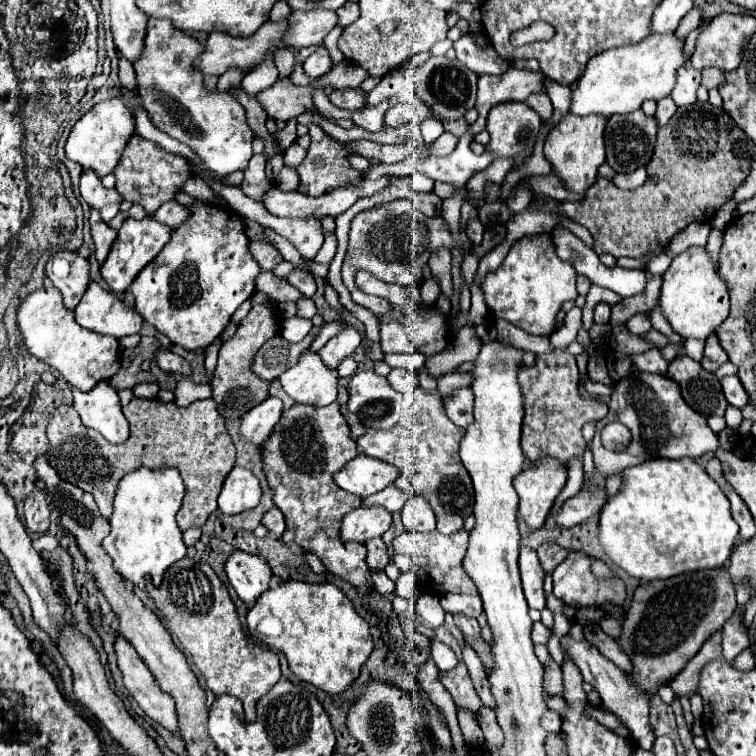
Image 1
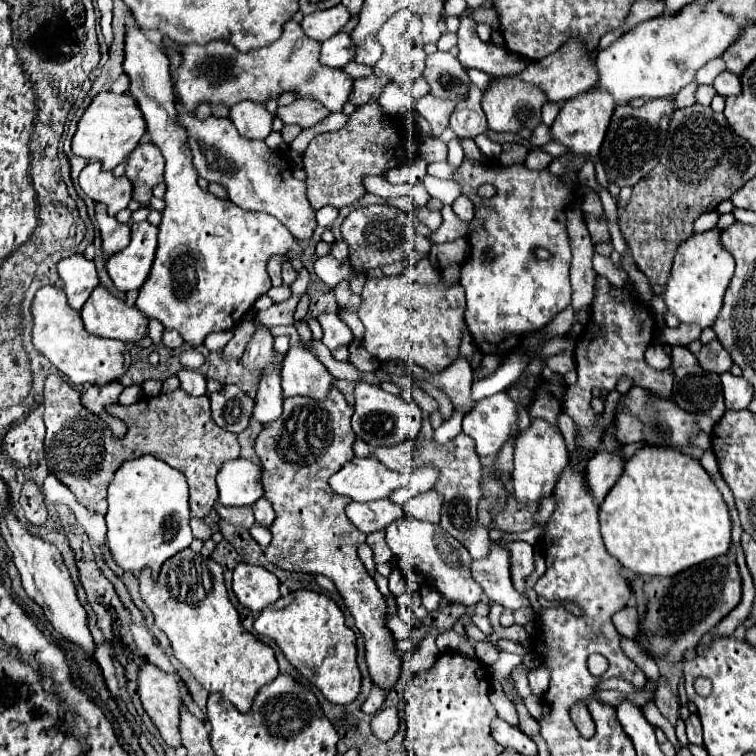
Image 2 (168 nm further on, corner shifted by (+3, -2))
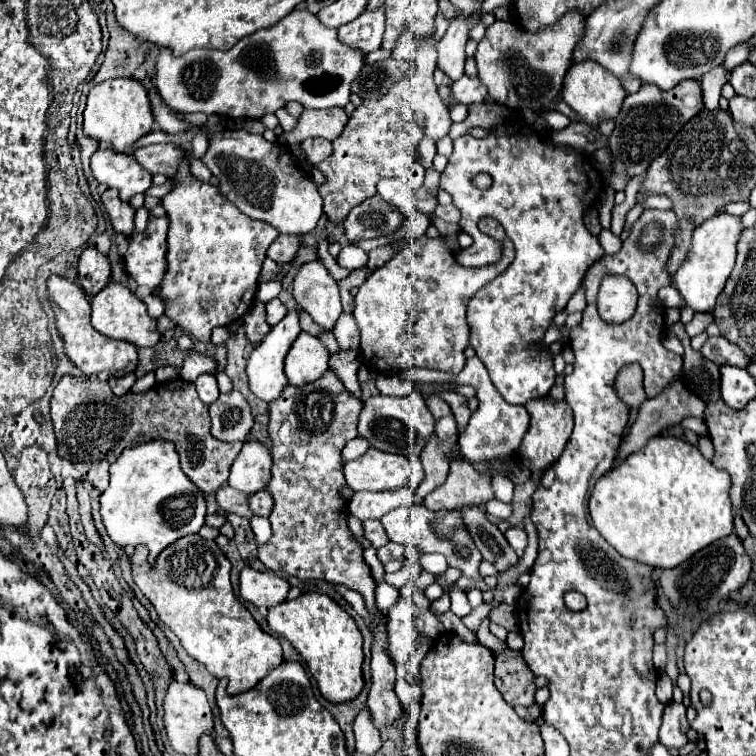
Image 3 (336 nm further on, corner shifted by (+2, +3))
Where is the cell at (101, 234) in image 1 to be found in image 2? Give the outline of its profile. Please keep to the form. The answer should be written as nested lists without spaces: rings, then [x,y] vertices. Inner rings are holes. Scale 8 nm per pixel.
[[[96,204],[96,222],[102,236],[102,252],[104,256],[112,256],[124,248],[130,240],[130,226],[118,224],[116,218],[104,212],[104,204]]]

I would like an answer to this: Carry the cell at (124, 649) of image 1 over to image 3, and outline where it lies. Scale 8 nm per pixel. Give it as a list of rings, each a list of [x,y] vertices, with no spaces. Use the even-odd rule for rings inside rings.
[[[177,683],[169,685],[165,697],[165,729],[171,741],[171,747],[181,755],[197,755],[199,753],[199,739],[201,735],[213,735],[213,713],[207,703],[205,691],[191,685],[191,683]]]

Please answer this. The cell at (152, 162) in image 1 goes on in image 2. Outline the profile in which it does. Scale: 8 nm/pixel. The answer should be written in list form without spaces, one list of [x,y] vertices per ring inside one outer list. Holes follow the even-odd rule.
[[[138,144],[126,158],[126,174],[132,186],[132,200],[150,208],[152,190],[164,178],[164,156],[156,144]]]

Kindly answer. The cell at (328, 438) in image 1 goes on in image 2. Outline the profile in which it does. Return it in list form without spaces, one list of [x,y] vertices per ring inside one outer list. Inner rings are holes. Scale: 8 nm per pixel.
[[[332,388],[328,400],[286,398],[280,420],[264,426],[256,438],[254,450],[262,464],[264,498],[268,498],[276,510],[276,520],[270,526],[272,542],[266,548],[266,556],[278,568],[324,574],[336,584],[346,608],[356,620],[356,628],[366,638],[366,664],[374,684],[392,688],[400,676],[402,660],[394,652],[394,638],[382,620],[386,612],[382,594],[376,582],[366,574],[358,556],[358,548],[366,536],[350,524],[344,512],[352,500],[348,496],[336,496],[328,484],[328,478],[354,458],[352,442],[356,436],[350,428],[350,418],[352,408],[344,396]]]

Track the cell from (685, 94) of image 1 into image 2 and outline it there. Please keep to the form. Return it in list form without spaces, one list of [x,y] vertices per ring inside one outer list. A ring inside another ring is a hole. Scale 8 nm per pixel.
[[[720,58],[710,60],[706,66],[702,66],[702,68],[696,72],[694,82],[696,82],[698,86],[702,86],[702,84],[712,84],[712,80],[714,80],[720,72],[724,72],[724,70],[726,70],[726,68],[724,68],[724,62],[722,62]]]

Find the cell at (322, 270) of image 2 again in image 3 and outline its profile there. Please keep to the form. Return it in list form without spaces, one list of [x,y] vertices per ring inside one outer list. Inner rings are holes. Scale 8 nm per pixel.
[[[347,245],[341,249],[337,263],[341,267],[347,267],[349,271],[355,271],[355,269],[361,269],[367,265],[367,253],[357,245]]]

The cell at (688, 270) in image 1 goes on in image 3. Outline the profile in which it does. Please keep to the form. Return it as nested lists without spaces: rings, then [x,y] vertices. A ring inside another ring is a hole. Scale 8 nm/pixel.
[[[717,213],[705,223],[701,223],[691,237],[691,251],[679,271],[673,275],[673,285],[683,295],[687,307],[693,311],[713,311],[717,295],[723,291],[725,281],[729,279],[735,263],[735,249],[743,231],[741,217],[729,213]]]

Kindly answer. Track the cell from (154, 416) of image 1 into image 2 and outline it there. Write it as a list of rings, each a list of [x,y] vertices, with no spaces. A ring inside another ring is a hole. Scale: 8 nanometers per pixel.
[[[48,374],[44,382],[44,452],[50,472],[66,484],[76,500],[98,512],[106,514],[106,488],[122,462],[152,454],[172,468],[184,472],[190,486],[190,512],[194,518],[204,518],[218,500],[216,474],[226,460],[240,456],[240,444],[232,432],[222,430],[210,416],[208,396],[188,396],[182,388],[160,394],[154,398],[140,398],[132,406],[112,404],[108,412],[128,424],[128,434],[122,440],[110,440],[106,424],[100,424],[82,404],[80,392],[74,390],[62,376]]]

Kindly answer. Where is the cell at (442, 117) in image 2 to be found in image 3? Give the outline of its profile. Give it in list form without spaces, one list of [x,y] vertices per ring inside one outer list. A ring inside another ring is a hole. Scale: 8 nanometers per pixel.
[[[463,75],[461,79],[457,79],[453,85],[453,95],[459,103],[463,105],[471,105],[471,103],[481,103],[487,97],[487,87],[479,81],[479,77],[467,77]]]

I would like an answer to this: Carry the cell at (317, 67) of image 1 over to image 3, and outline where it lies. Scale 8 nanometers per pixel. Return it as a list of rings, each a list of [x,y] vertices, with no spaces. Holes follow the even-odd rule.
[[[379,7],[375,11],[365,11],[351,23],[339,27],[339,39],[357,47],[359,51],[371,53],[381,47],[381,37],[385,31],[385,9]]]

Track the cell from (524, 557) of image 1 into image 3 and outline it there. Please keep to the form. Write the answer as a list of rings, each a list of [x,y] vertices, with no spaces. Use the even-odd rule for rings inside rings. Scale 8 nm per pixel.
[[[509,527],[505,531],[505,537],[507,537],[509,545],[515,549],[515,553],[521,557],[523,555],[523,549],[527,545],[527,533],[521,527]]]

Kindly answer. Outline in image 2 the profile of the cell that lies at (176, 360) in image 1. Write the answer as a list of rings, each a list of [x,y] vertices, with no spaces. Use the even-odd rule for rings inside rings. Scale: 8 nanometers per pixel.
[[[182,368],[176,372],[180,386],[190,394],[190,396],[204,396],[206,394],[206,378],[200,372]]]

